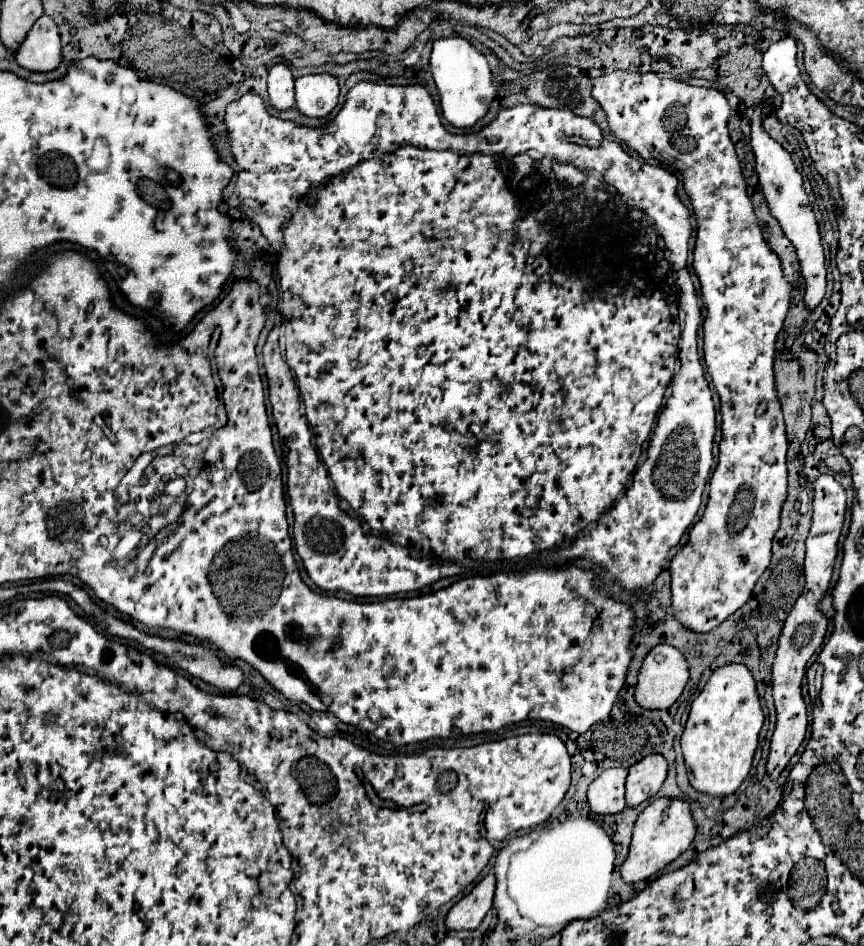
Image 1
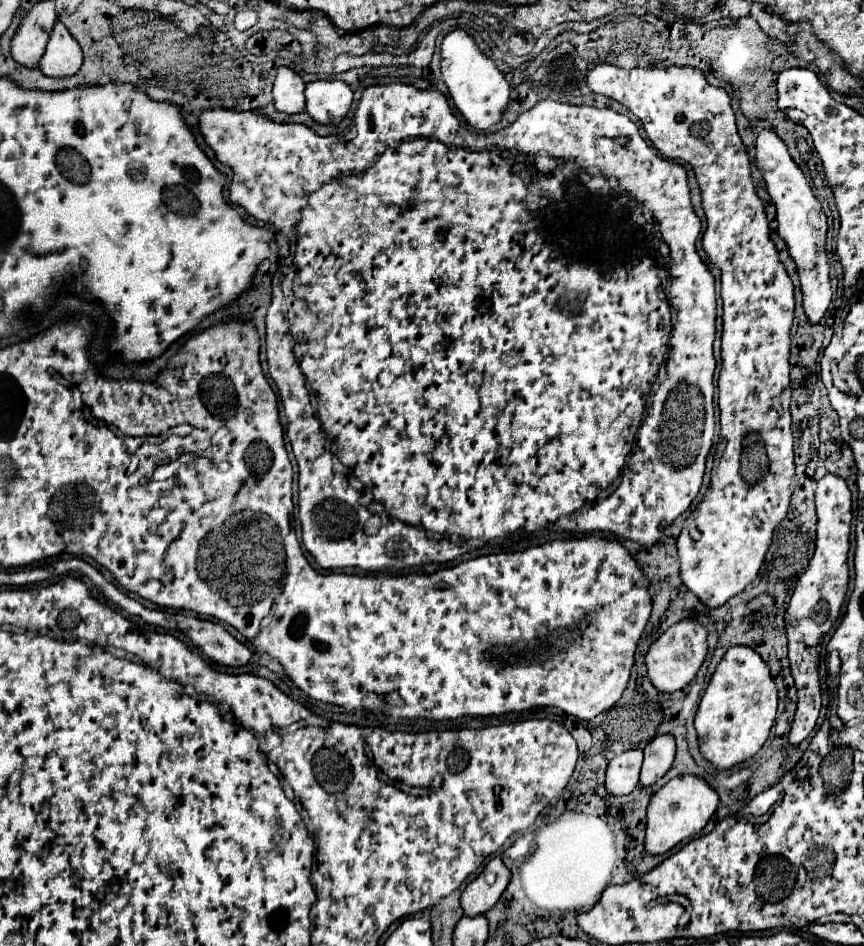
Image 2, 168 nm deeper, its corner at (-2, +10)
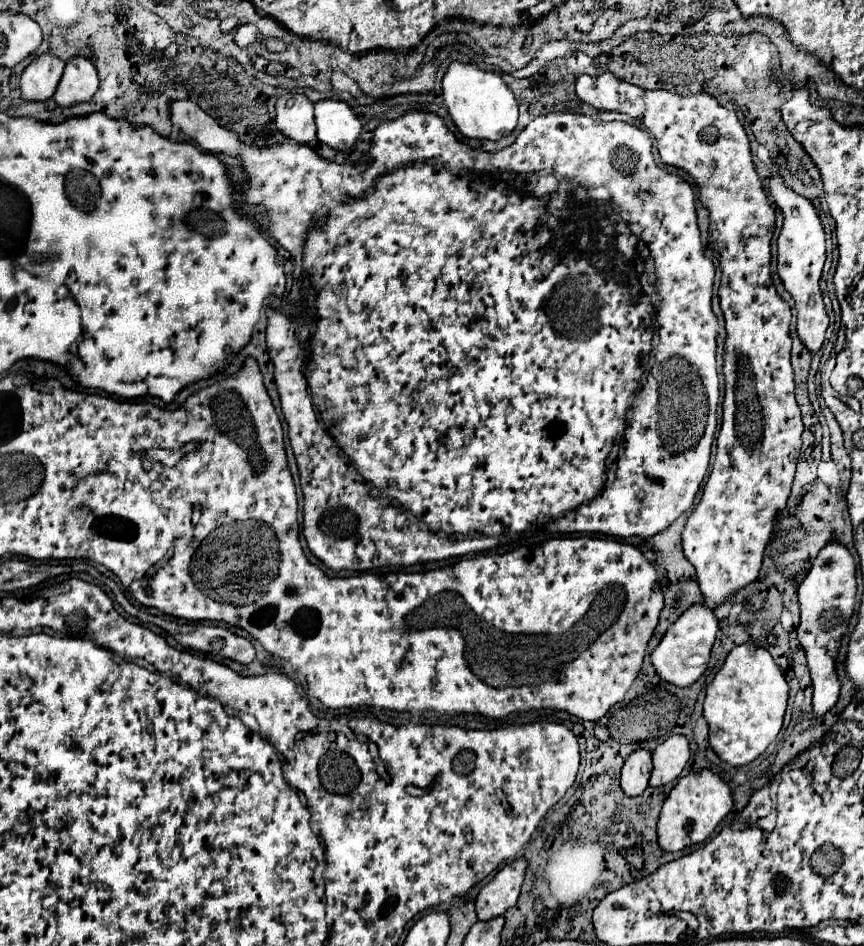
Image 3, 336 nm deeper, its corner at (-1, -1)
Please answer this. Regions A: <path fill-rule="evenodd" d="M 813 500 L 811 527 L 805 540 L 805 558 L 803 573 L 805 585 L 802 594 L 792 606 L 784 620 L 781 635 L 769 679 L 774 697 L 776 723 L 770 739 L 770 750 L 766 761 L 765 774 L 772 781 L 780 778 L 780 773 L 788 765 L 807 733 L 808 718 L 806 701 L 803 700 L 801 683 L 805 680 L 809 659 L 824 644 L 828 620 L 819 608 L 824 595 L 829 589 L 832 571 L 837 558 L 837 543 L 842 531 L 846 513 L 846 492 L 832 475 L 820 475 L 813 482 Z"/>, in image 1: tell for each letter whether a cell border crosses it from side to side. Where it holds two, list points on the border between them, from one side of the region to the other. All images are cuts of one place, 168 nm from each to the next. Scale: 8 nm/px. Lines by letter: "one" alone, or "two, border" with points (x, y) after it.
A: one

